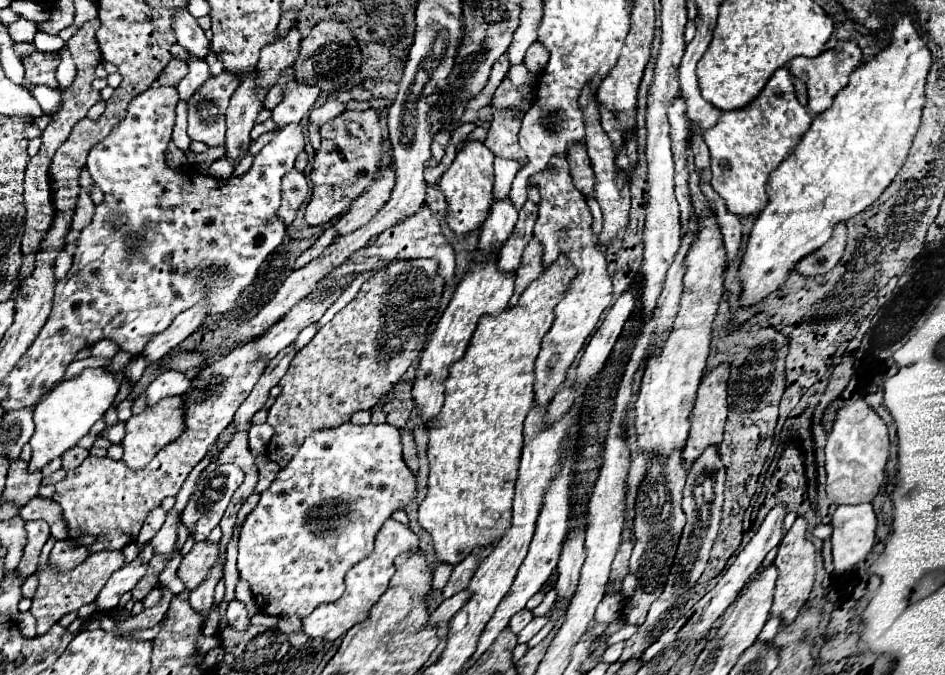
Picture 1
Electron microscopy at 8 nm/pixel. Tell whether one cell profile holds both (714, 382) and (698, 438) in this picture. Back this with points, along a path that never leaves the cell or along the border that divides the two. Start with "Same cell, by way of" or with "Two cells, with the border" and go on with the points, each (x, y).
Same cell, by way of (703, 410)

